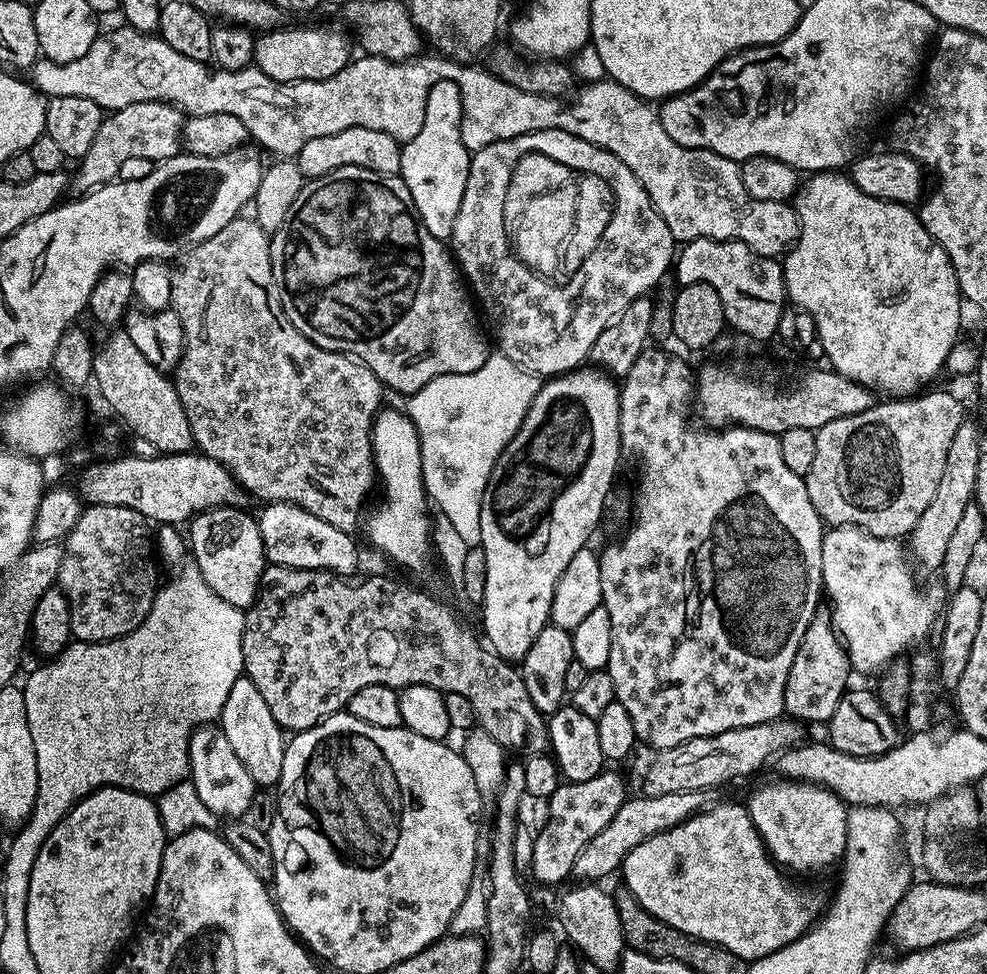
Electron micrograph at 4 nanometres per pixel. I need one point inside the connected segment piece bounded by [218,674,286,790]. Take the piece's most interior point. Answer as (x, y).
(260, 743)

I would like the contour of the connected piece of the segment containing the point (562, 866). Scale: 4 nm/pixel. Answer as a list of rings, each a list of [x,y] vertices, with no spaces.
[[[605,770],[598,773],[590,782],[561,782],[558,790],[547,801],[549,817],[545,828],[537,834],[534,842],[531,879],[540,884],[560,884],[572,876],[574,858],[582,854],[582,846],[590,842],[610,823],[610,818],[618,814],[624,805],[624,780],[616,772]]]

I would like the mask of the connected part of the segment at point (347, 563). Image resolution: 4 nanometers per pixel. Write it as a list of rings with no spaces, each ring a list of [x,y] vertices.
[[[268,502],[261,508],[264,509],[258,512],[258,523],[264,543],[264,559],[269,565],[323,568],[325,572],[335,572],[345,578],[355,577],[359,573],[356,571],[360,568],[360,552],[349,533],[338,530],[338,526],[330,526],[330,522],[322,522],[322,518],[314,518],[314,514],[296,504]]]

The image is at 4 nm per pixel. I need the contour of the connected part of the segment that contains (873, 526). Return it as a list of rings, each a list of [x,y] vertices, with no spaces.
[[[927,392],[913,394],[907,398],[888,398],[885,399],[888,400],[885,404],[873,403],[872,408],[862,410],[862,414],[846,414],[842,418],[834,418],[834,422],[826,422],[826,426],[815,429],[814,462],[810,465],[808,475],[804,477],[804,485],[810,494],[810,502],[814,502],[814,510],[818,510],[820,519],[825,525],[853,524],[855,528],[863,528],[865,532],[874,534],[878,538],[887,538],[887,540],[904,538],[912,533],[918,518],[934,499],[934,494],[938,490],[938,481],[942,478],[942,470],[946,470],[946,453],[950,450],[950,442],[954,442],[954,434],[966,418],[966,412],[960,405],[958,397],[951,396],[948,392]]]

